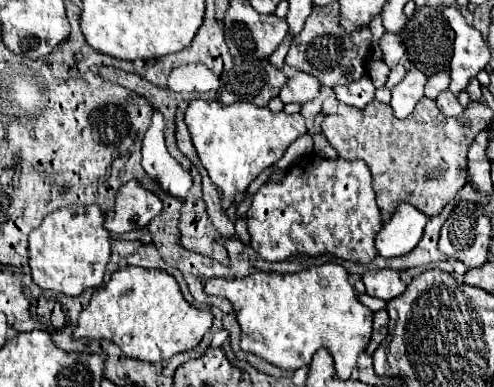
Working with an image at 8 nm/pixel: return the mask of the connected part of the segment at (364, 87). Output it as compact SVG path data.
M362 76L358 82L354 84L346 84L346 86L338 86L334 88L336 92L336 98L344 104L350 104L350 106L368 106L372 100L374 100L374 84L368 76Z

